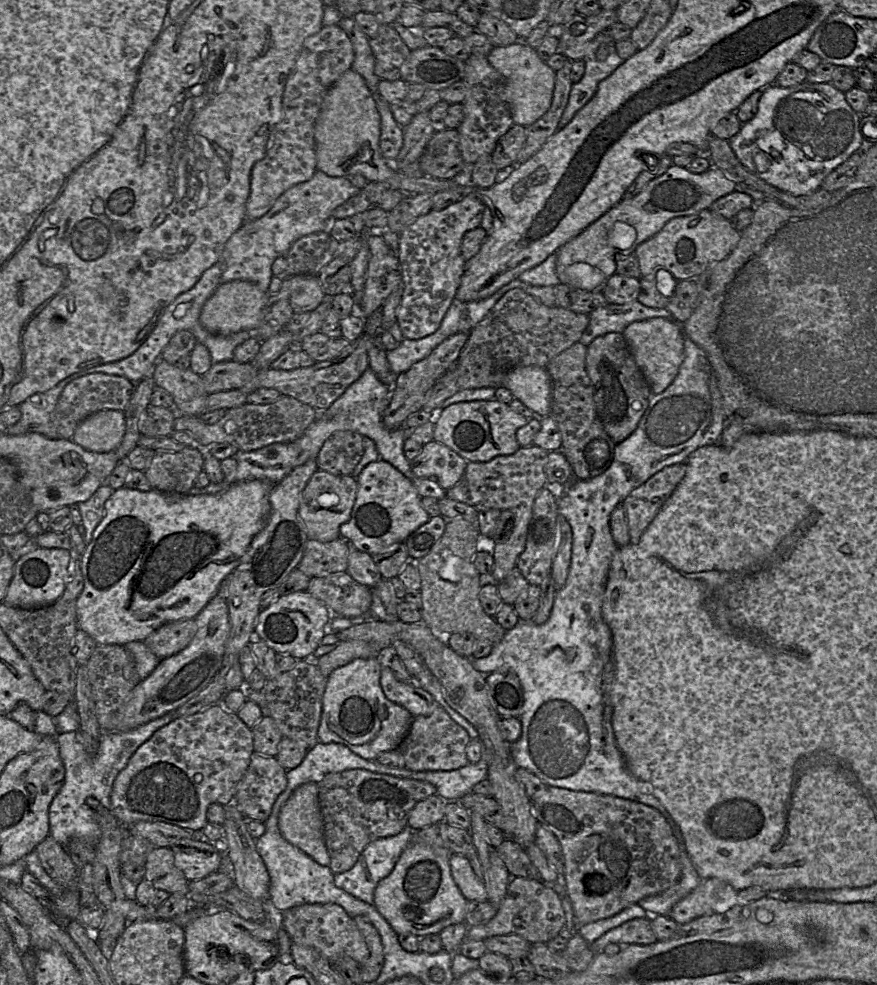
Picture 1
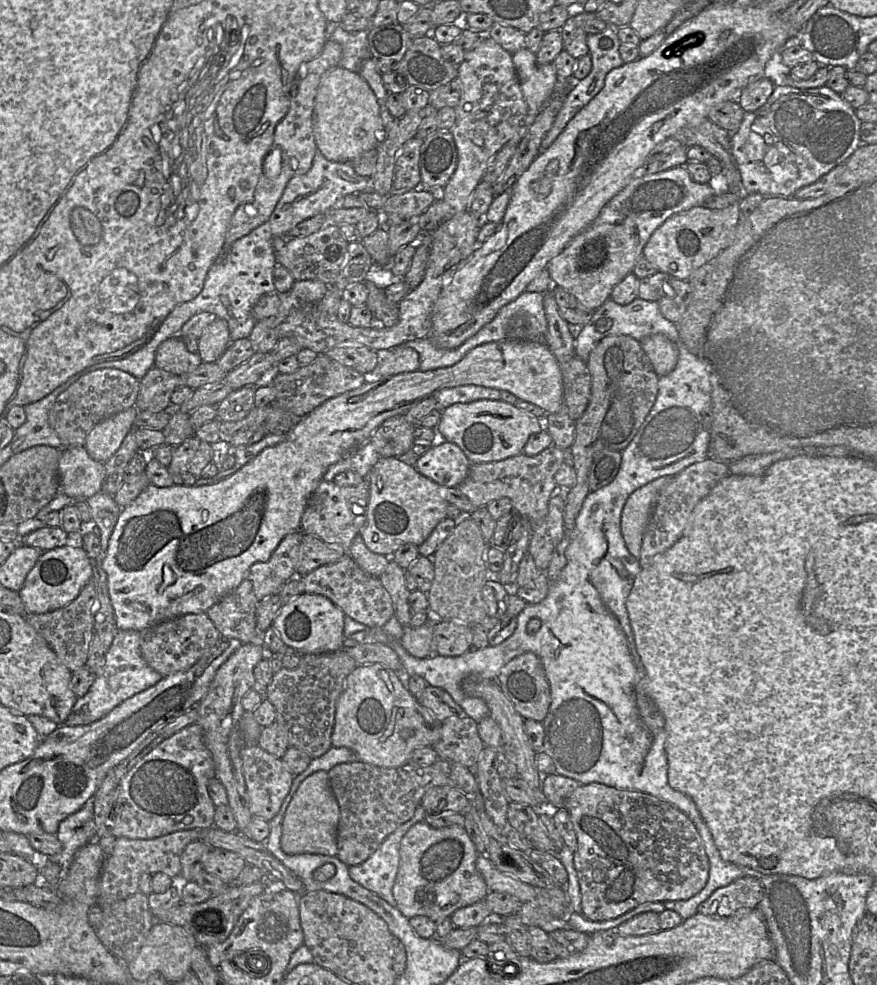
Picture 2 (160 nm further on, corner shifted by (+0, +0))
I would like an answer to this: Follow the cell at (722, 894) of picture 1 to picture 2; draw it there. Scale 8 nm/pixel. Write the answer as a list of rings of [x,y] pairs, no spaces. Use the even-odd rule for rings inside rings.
[[[756,875],[741,877],[731,884],[715,890],[698,906],[697,913],[704,916],[730,916],[740,908],[758,908],[763,888]]]

